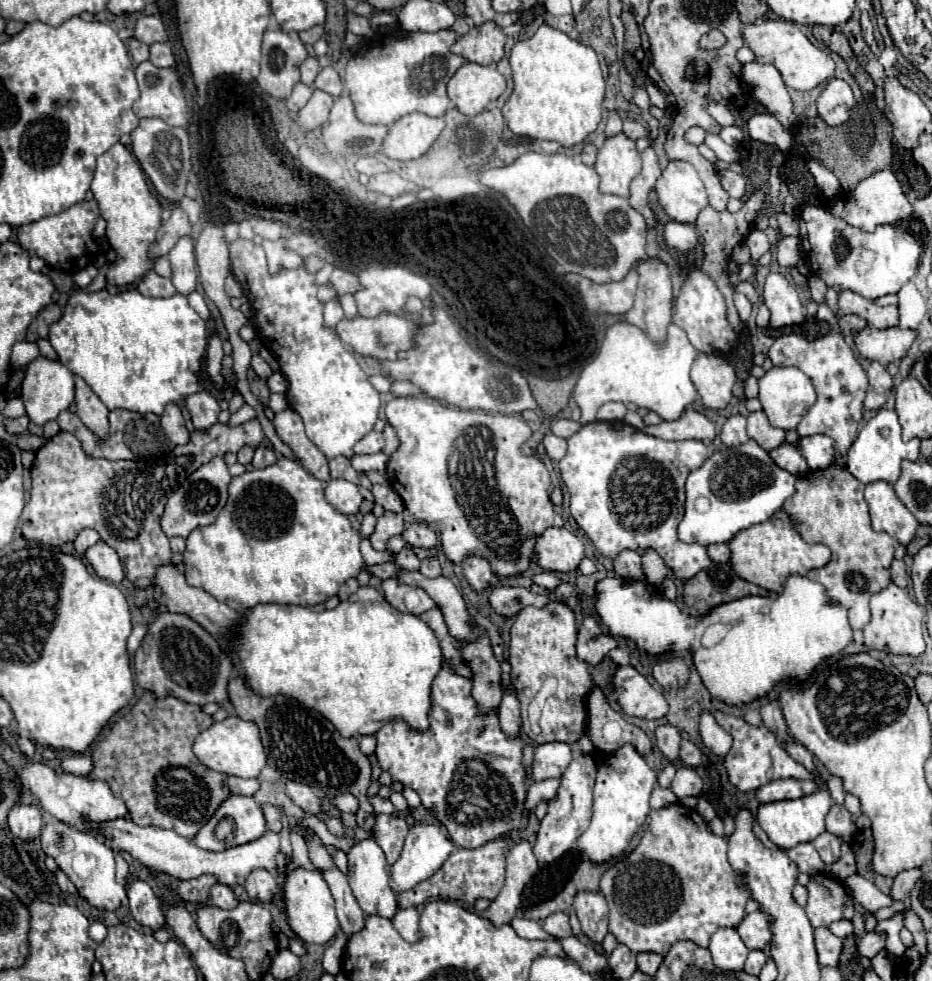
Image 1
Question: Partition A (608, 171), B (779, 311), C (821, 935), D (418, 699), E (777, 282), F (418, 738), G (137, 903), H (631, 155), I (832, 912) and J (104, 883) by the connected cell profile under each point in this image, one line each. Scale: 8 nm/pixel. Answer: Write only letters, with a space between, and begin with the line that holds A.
A H
B E
C
D
F
G
I
J

